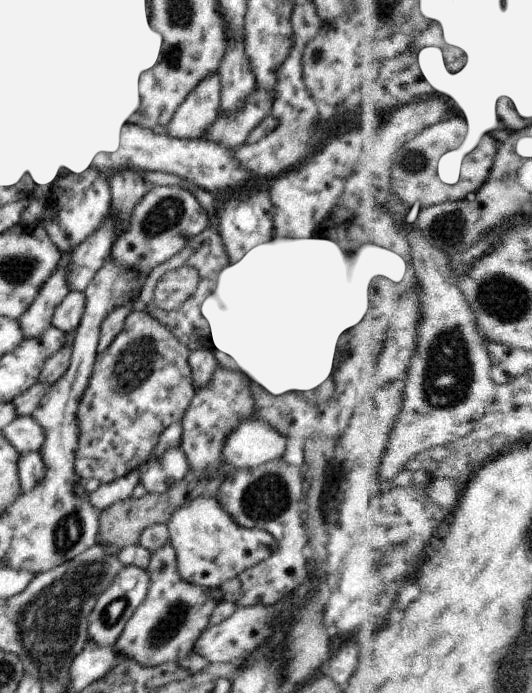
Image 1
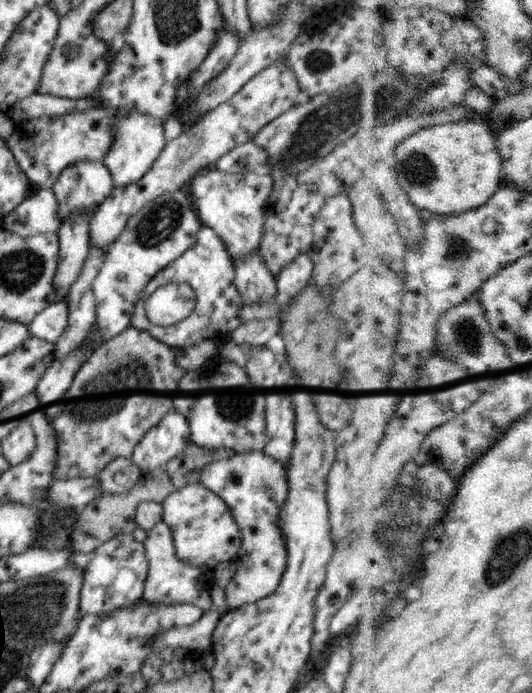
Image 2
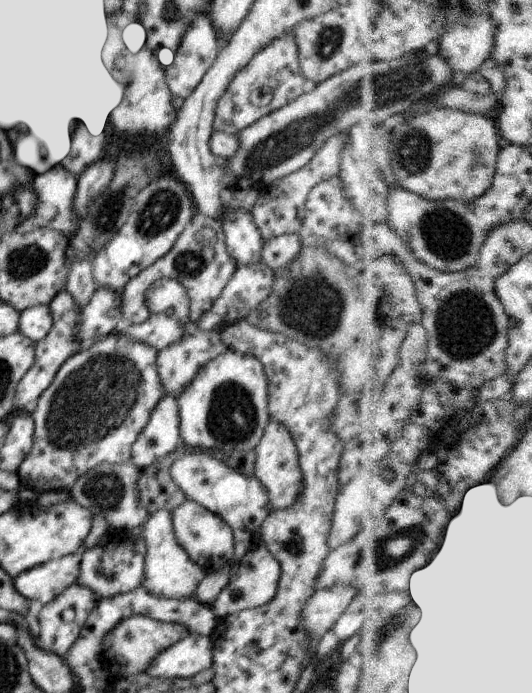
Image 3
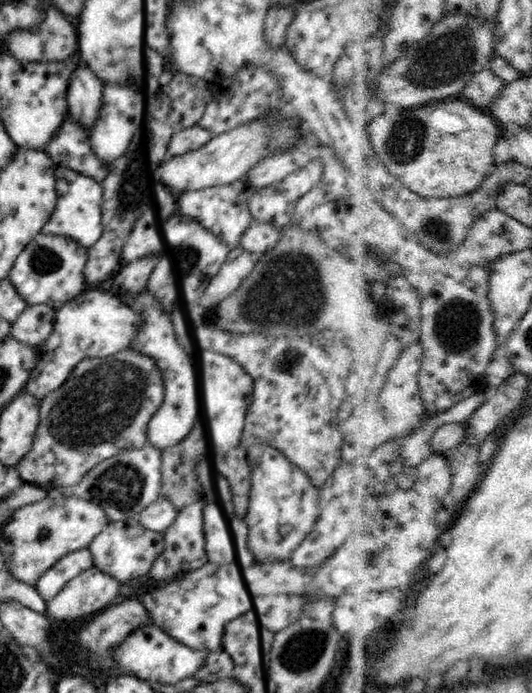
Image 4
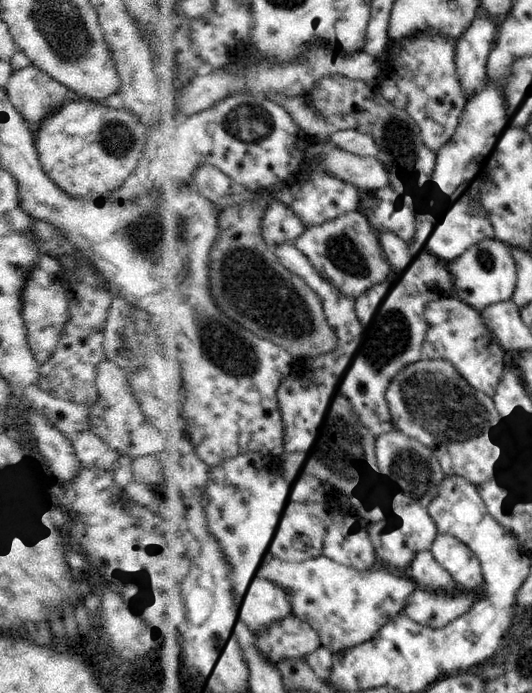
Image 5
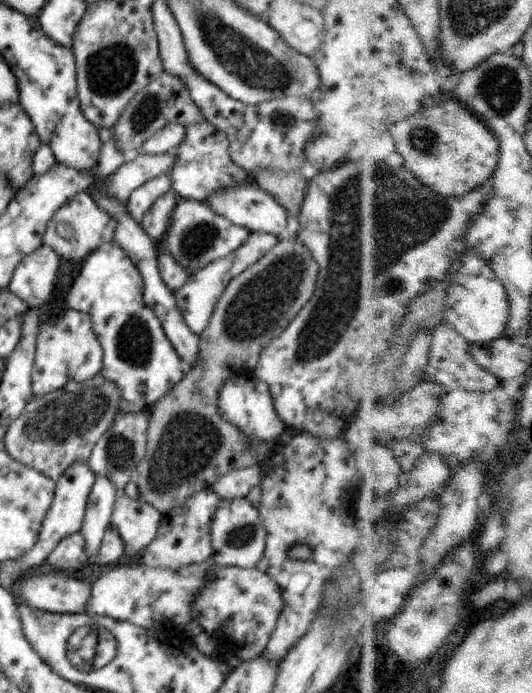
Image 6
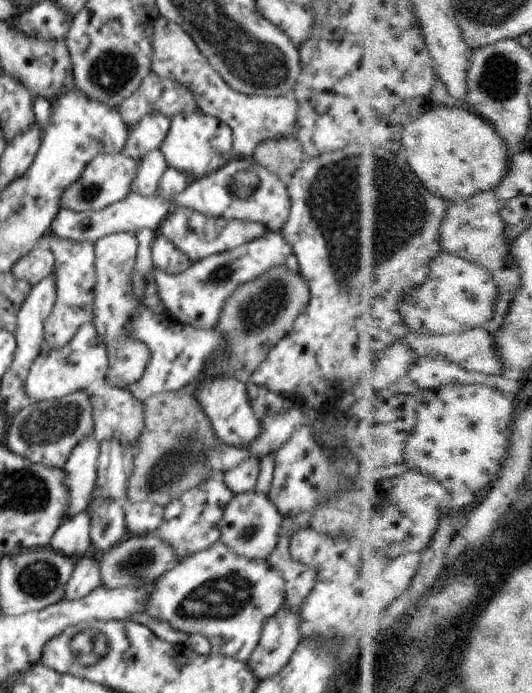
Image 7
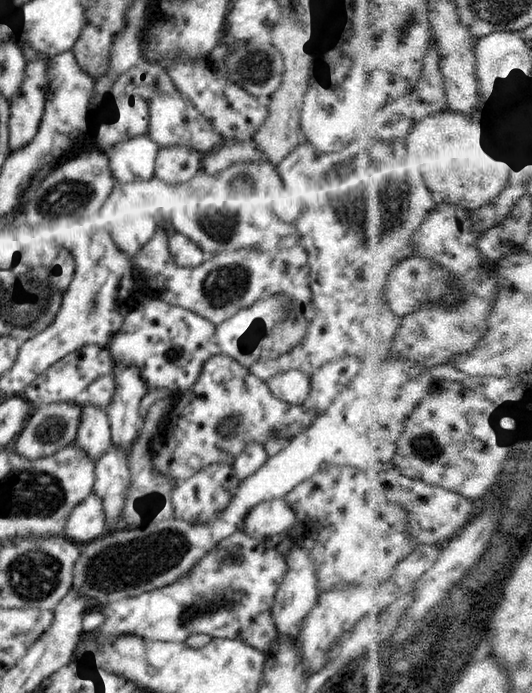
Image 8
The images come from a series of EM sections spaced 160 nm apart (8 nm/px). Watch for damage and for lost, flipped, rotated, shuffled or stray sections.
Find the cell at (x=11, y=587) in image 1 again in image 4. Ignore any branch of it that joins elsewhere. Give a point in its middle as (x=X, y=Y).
(x=53, y=582)

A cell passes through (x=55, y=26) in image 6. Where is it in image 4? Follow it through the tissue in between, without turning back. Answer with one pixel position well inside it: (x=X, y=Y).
(x=84, y=90)

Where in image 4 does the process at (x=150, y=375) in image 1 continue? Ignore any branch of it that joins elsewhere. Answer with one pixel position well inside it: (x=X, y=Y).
(x=103, y=409)

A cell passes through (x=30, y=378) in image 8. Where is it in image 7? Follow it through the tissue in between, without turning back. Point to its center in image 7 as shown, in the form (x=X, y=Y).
(x=75, y=262)

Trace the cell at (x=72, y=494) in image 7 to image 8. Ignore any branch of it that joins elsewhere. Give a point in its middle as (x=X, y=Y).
(x=94, y=437)

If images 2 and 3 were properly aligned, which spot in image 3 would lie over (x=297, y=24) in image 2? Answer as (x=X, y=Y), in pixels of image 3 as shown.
(x=296, y=20)

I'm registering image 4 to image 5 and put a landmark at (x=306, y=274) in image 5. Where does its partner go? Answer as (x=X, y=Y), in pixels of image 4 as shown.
(x=221, y=270)

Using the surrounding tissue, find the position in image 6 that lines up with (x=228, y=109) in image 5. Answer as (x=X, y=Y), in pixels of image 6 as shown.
(x=307, y=107)

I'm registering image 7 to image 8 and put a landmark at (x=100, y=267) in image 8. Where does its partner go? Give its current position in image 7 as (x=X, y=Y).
(x=94, y=268)

